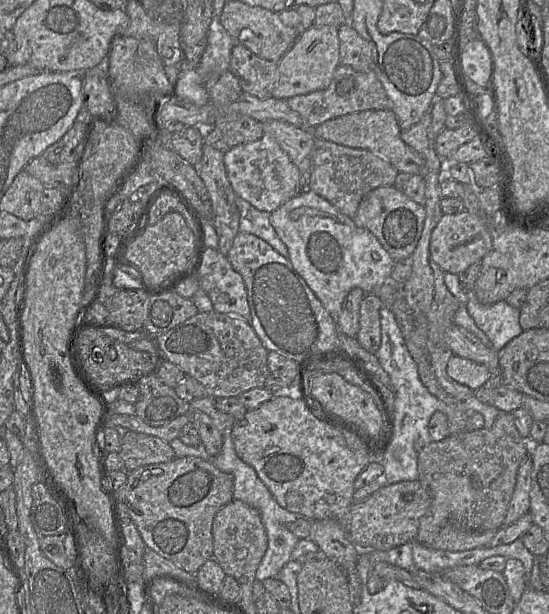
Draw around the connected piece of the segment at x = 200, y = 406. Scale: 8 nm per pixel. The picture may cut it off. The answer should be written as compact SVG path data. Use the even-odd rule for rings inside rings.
M210 395L204 398L195 398L189 403L189 409L201 410L206 413L221 432L223 445L217 456L211 457L206 452L203 444L189 446L184 444L179 438L173 439L169 444L173 448L176 457L193 456L204 460L211 460L219 470L234 477L233 499L240 500L259 511L268 538L267 549L256 570L255 579L263 581L267 578L275 578L284 565L291 560L292 552L299 541L299 538L287 528L287 524L295 521L300 516L282 508L259 478L255 469L238 457L232 440L232 429L237 419L230 414L219 411L215 406L215 399L215 397Z

